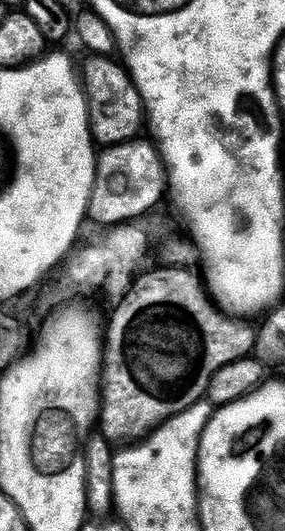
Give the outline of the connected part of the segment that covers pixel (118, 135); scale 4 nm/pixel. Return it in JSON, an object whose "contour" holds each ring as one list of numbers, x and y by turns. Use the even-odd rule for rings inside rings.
{"contour":[[94,56,84,70,84,89,90,99,90,130,94,133,94,141,99,147,119,146,125,142,133,142,144,130,147,121,146,105,142,102,140,92,136,88,130,71,125,65,118,66,110,56]]}

